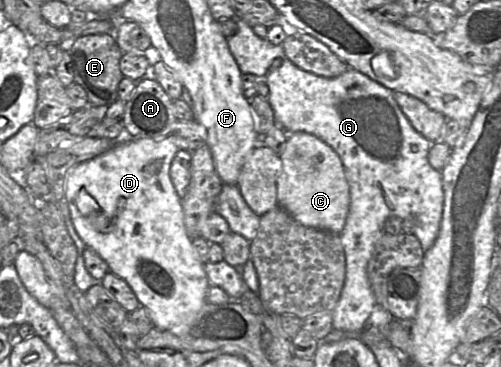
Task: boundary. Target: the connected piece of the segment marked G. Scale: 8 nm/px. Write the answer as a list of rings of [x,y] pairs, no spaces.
[[[235,17],[237,24],[237,31],[234,35],[227,38],[228,48],[233,55],[236,63],[242,74],[253,74],[258,77],[264,77],[264,81],[268,85],[269,94],[267,100],[269,101],[273,111],[276,123],[286,130],[287,133],[294,132],[306,132],[313,134],[323,140],[328,144],[340,157],[343,164],[345,177],[349,185],[349,194],[350,194],[350,206],[349,213],[345,226],[340,233],[340,240],[344,250],[345,256],[345,279],[344,285],[339,297],[339,300],[332,311],[332,323],[333,329],[338,329],[342,331],[347,331],[351,333],[360,334],[367,325],[367,320],[370,318],[370,315],[373,311],[374,306],[376,305],[376,298],[372,291],[370,281],[367,275],[367,267],[370,261],[370,258],[373,254],[375,245],[381,235],[384,233],[384,224],[390,217],[399,217],[401,219],[414,219],[414,232],[413,234],[418,238],[424,252],[428,251],[434,244],[440,229],[440,223],[443,213],[444,205],[444,189],[442,184],[442,174],[441,171],[435,170],[428,161],[429,149],[434,142],[426,139],[419,132],[417,132],[414,127],[411,125],[407,117],[404,115],[399,105],[393,96],[393,91],[385,86],[381,85],[377,81],[372,80],[365,74],[349,68],[345,73],[335,77],[335,78],[325,78],[318,75],[315,75],[311,72],[305,71],[294,63],[292,63],[284,54],[282,45],[275,45],[269,42],[267,39],[260,38],[255,34],[252,27],[248,25],[240,17]]]

